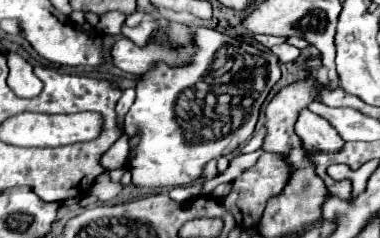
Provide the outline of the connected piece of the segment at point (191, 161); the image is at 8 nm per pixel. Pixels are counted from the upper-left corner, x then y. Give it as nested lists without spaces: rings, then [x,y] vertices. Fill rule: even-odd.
[[[193,27],[193,45],[197,47],[197,53],[195,57],[191,57],[191,61],[187,65],[167,65],[167,63],[155,63],[151,65],[151,69],[141,77],[141,81],[137,83],[137,97],[135,97],[135,103],[131,105],[129,113],[125,115],[125,133],[129,139],[133,137],[139,137],[139,143],[131,149],[131,161],[129,161],[129,171],[133,175],[133,185],[139,187],[139,189],[163,189],[163,187],[183,187],[183,185],[191,185],[195,183],[199,177],[201,177],[201,171],[205,169],[207,161],[211,159],[217,159],[217,157],[223,157],[223,155],[229,155],[233,153],[237,147],[241,147],[255,131],[255,125],[257,125],[257,117],[259,117],[259,109],[265,101],[265,97],[269,95],[271,87],[279,81],[281,77],[281,71],[279,71],[279,65],[277,65],[277,57],[269,51],[261,51],[245,41],[239,41],[235,37],[229,37],[229,35],[223,35],[219,31],[213,31],[213,29],[207,29],[207,27]]]

